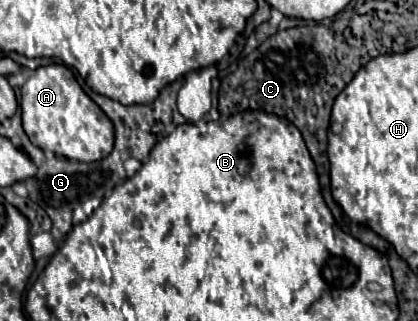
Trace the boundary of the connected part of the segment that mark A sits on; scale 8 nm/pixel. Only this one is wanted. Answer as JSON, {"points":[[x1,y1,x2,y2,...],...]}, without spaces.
{"points":[[63,64,41,66,31,74,31,78,21,86,21,110,23,128,29,140,43,150,51,150,79,162,101,160,113,150,115,134,111,120,85,94,73,72]]}

